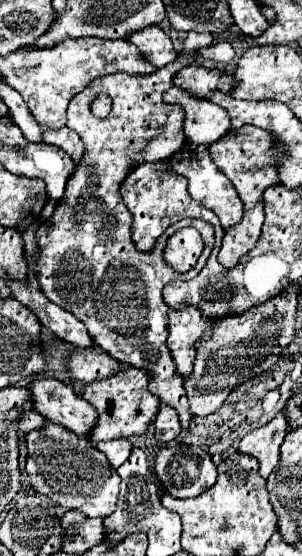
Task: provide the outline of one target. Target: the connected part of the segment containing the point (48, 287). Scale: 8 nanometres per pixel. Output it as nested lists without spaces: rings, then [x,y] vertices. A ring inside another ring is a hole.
[[[189,32],[183,40],[183,50],[173,60],[173,64],[157,68],[157,74],[149,74],[149,78],[111,74],[105,78],[97,78],[93,86],[87,86],[73,96],[67,110],[67,126],[75,130],[83,140],[85,154],[81,156],[81,162],[75,164],[65,194],[57,202],[53,216],[43,220],[37,230],[37,242],[41,246],[41,256],[37,262],[41,290],[51,302],[73,312],[85,324],[97,346],[113,354],[117,360],[153,374],[149,390],[165,404],[173,406],[179,414],[179,444],[183,442],[183,436],[193,416],[189,414],[183,378],[175,374],[173,360],[165,346],[169,306],[163,302],[161,290],[165,288],[165,284],[179,278],[191,280],[193,274],[197,274],[197,270],[205,266],[215,242],[213,226],[199,226],[205,250],[195,270],[179,274],[163,262],[163,244],[173,232],[163,232],[157,238],[153,250],[141,252],[133,246],[131,224],[123,224],[123,220],[113,220],[113,210],[101,210],[101,196],[111,202],[117,200],[119,170],[121,176],[125,176],[131,164],[169,158],[183,146],[183,110],[181,106],[165,104],[163,92],[173,86],[173,76],[189,64],[197,50],[201,46],[209,46],[211,42],[213,36],[209,32]],[[97,94],[107,94],[113,100],[113,108],[103,120],[91,114],[91,104]]]

